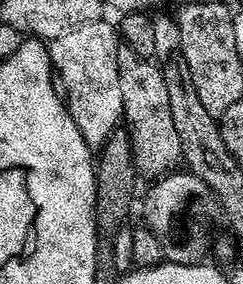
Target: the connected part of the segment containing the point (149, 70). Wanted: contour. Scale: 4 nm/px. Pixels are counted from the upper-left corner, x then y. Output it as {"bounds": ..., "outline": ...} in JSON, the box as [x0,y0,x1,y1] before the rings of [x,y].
{"bounds":[116,47,182,178],"outline":[[[119,47],[116,57],[123,99],[124,128],[129,133],[134,164],[143,177],[161,178],[177,169],[182,160],[180,134],[176,134],[172,110],[168,107],[166,77],[163,69],[150,64],[154,62],[136,54],[131,48]]]}

